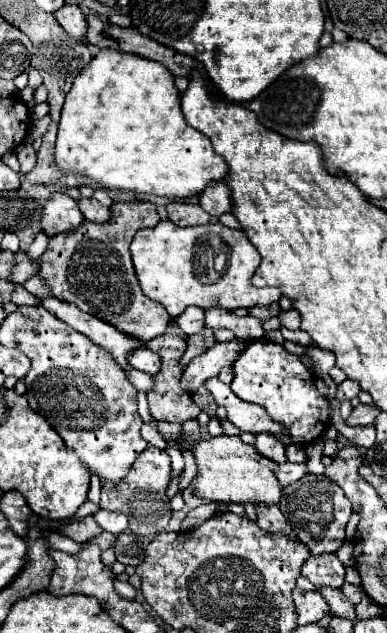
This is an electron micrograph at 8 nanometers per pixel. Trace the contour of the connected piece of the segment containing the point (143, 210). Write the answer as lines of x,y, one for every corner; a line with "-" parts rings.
115,203
107,225
85,221
71,233
53,235
47,251
41,255
39,275
51,287
53,297
75,303
81,311
115,325
123,333
145,341
155,339
165,333
171,317
167,317
163,305
143,295
129,253
135,233
143,227
153,227
155,223
159,223
159,215
153,203

